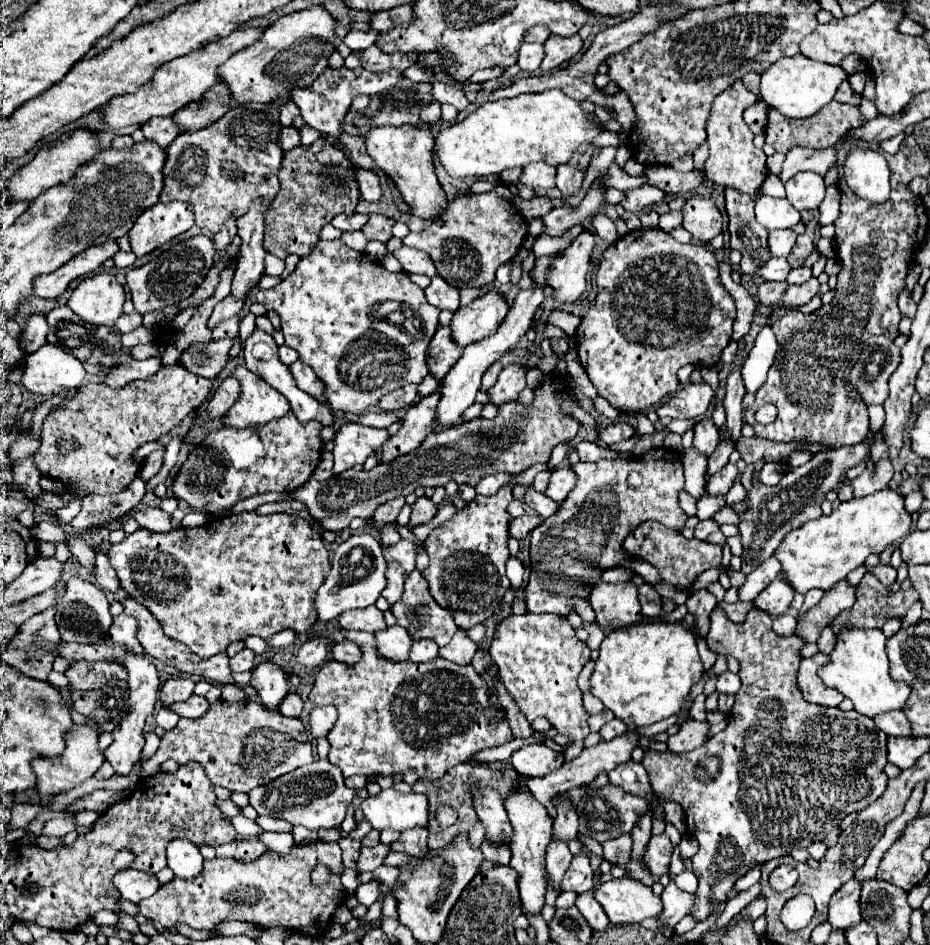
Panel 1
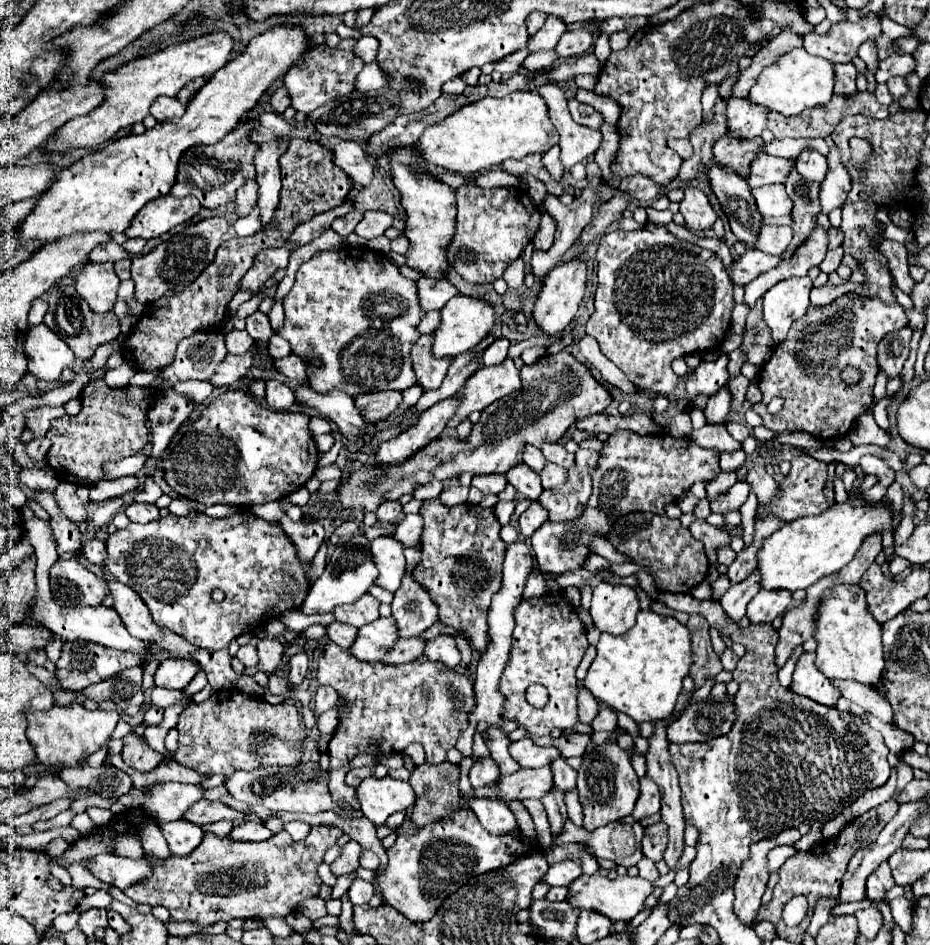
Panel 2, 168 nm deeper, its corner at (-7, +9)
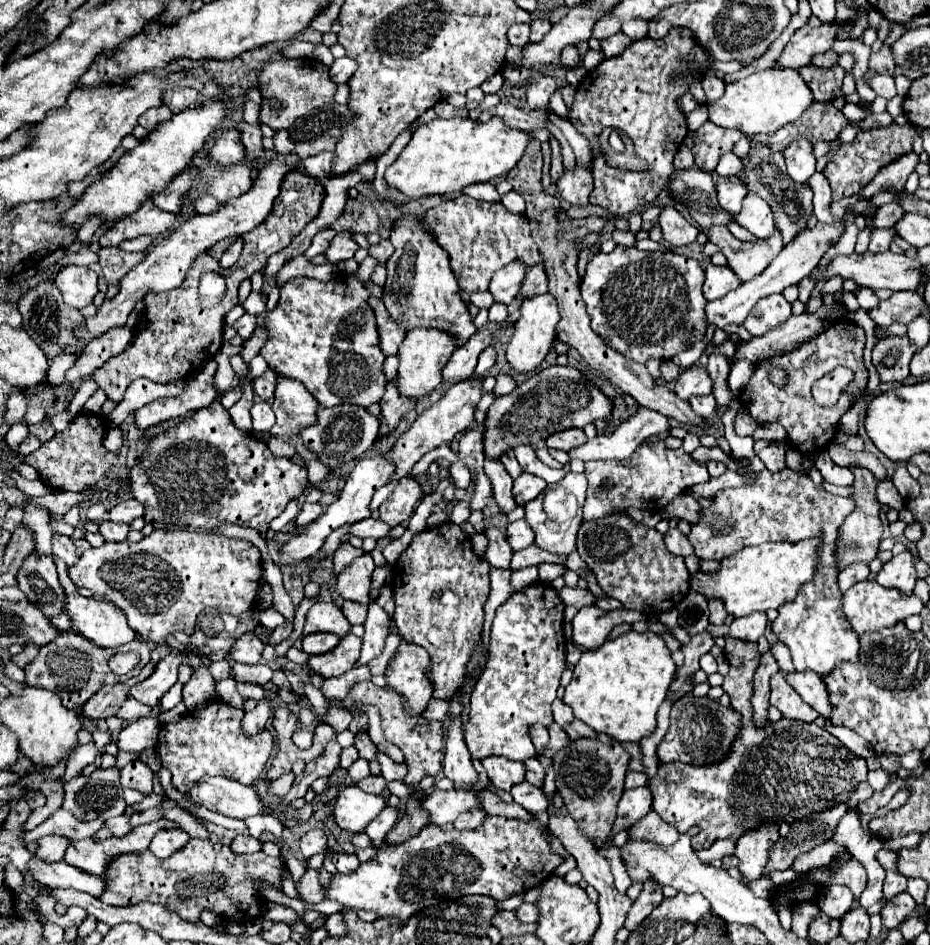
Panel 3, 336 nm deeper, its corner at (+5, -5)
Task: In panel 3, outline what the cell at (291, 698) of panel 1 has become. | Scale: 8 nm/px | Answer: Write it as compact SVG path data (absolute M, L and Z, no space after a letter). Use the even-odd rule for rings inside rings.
M237 682L237 692L243 698L253 698L253 700L263 700L263 696L265 696L265 690L261 686L245 684L245 682Z

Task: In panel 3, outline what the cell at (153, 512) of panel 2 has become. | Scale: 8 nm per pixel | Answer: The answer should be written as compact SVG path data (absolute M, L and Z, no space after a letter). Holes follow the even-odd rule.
M105 520L99 524L99 534L103 536L105 542L121 542L127 538L127 532L129 532L129 526L127 524L121 524L121 522L111 522L111 520Z

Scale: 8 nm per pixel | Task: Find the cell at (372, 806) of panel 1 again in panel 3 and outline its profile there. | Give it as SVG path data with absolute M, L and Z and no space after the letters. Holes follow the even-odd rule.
M345 782L335 796L333 820L347 832L363 832L365 826L385 808L385 800L377 794L363 792L357 784Z

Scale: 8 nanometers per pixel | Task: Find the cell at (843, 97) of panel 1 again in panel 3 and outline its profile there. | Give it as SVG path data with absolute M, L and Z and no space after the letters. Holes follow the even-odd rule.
M809 64L809 66L799 68L797 72L807 82L807 86L813 90L813 98L817 102L827 102L833 90L843 84L843 76L845 76L845 70L841 66L831 66L829 70L821 70Z

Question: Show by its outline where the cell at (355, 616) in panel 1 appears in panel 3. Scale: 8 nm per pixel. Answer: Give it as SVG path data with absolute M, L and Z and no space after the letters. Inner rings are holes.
M317 602L309 608L305 616L305 626L303 634L313 634L313 632L333 632L333 634L347 634L351 624L343 616L341 608L333 602Z

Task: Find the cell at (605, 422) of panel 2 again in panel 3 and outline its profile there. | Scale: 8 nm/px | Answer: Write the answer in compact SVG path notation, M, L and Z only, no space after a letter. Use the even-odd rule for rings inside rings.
M563 430L557 434L551 434L545 444L547 448L557 448L557 450L571 450L575 446L581 446L587 440L587 436L583 434L583 430Z

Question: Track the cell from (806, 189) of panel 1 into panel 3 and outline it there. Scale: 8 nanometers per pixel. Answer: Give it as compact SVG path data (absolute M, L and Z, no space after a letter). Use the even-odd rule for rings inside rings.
M797 140L791 142L785 148L785 162L787 162L787 174L793 182L807 182L815 172L815 154L813 144L809 140Z

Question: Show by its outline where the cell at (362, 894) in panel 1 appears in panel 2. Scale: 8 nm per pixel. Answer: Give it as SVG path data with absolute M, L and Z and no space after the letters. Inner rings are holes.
M357 878L357 880L351 884L351 888L349 888L349 900L351 900L353 904L367 904L367 902L373 898L373 894L375 894L373 884L371 884L371 882L365 882L365 880L361 880L361 878Z

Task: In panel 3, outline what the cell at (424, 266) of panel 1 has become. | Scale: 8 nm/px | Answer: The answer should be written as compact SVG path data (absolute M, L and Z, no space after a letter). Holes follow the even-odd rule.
M381 240L379 244L375 244L375 246L369 246L369 254L373 256L373 258L377 258L379 262L387 262L387 258L393 254L393 246L391 246L391 242L389 240Z

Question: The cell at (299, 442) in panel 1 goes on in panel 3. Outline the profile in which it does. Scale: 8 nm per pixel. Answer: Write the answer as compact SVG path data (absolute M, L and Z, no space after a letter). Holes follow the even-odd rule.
M213 402L213 406L193 412L181 424L151 438L145 452L137 458L137 464L131 468L129 480L133 498L145 506L145 522L205 530L213 530L219 524L229 522L265 534L269 530L269 522L307 488L307 470L303 466L295 466L289 458L275 458L253 434L239 430L219 402Z

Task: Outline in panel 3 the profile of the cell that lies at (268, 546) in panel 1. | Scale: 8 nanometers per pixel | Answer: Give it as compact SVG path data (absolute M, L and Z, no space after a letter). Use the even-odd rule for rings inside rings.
M153 530L141 542L107 542L101 548L89 548L81 558L67 568L69 578L77 588L89 588L93 594L113 602L125 616L129 626L147 642L165 644L165 638L173 632L193 634L195 618L205 608L217 608L219 612L231 612L235 616L255 608L257 578L261 570L261 552L247 540L203 534L191 530Z

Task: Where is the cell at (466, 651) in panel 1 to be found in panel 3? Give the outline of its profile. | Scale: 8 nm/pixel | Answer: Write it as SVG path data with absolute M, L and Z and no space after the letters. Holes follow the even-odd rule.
M401 640L395 656L387 664L387 686L407 700L405 714L423 714L431 700L433 686L425 676L425 666L429 666L429 654L421 646L405 640Z

